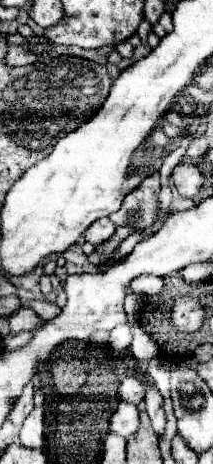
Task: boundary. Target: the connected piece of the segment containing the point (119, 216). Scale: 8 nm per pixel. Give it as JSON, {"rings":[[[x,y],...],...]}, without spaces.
{"rings":[[[152,173],[132,193],[126,195],[122,207],[110,215],[110,221],[134,229],[150,227],[156,213],[158,191],[160,191],[160,173]]]}

